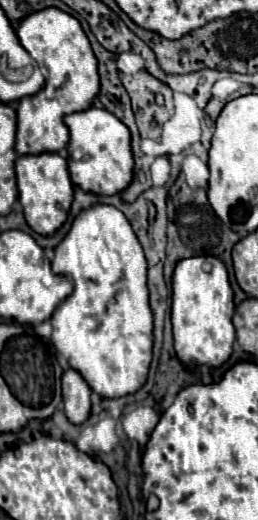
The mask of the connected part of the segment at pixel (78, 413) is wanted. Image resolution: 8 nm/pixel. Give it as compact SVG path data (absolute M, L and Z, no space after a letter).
M68 369L62 375L62 397L64 397L64 413L70 423L82 425L90 417L90 387L88 383L74 371Z

